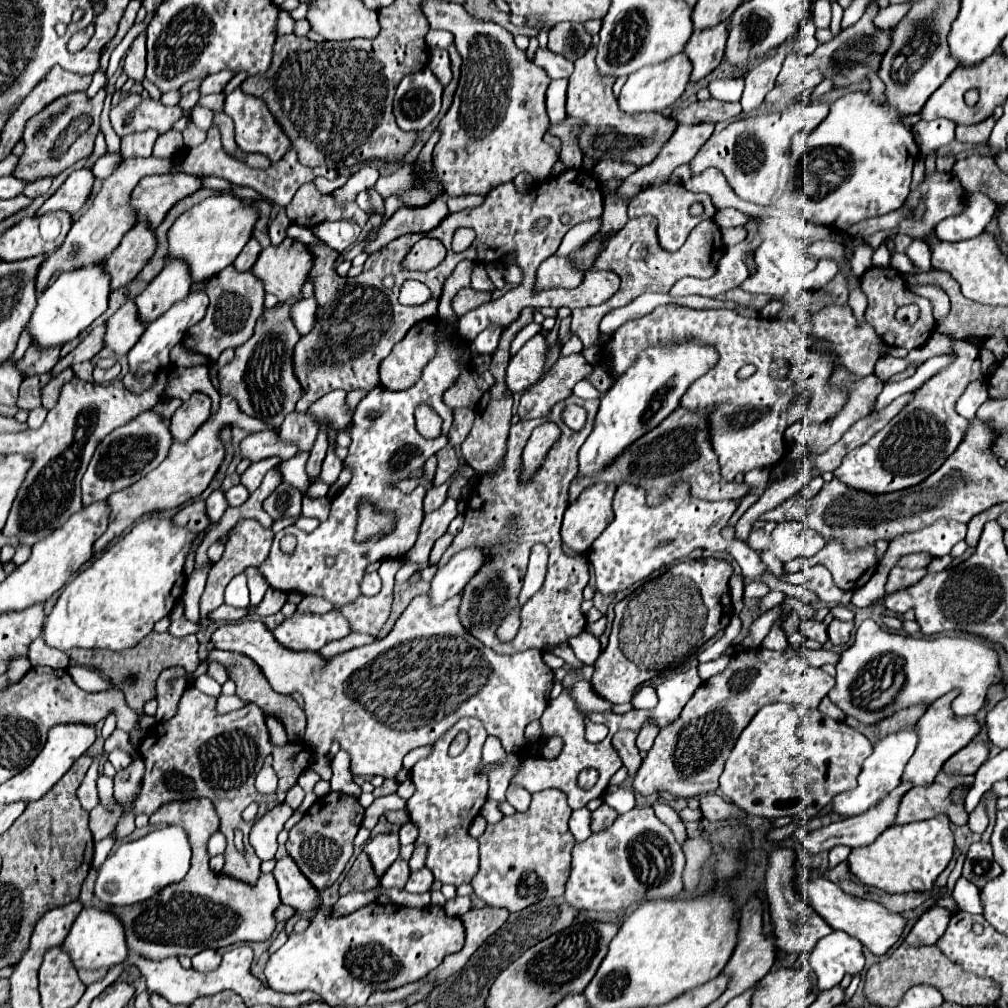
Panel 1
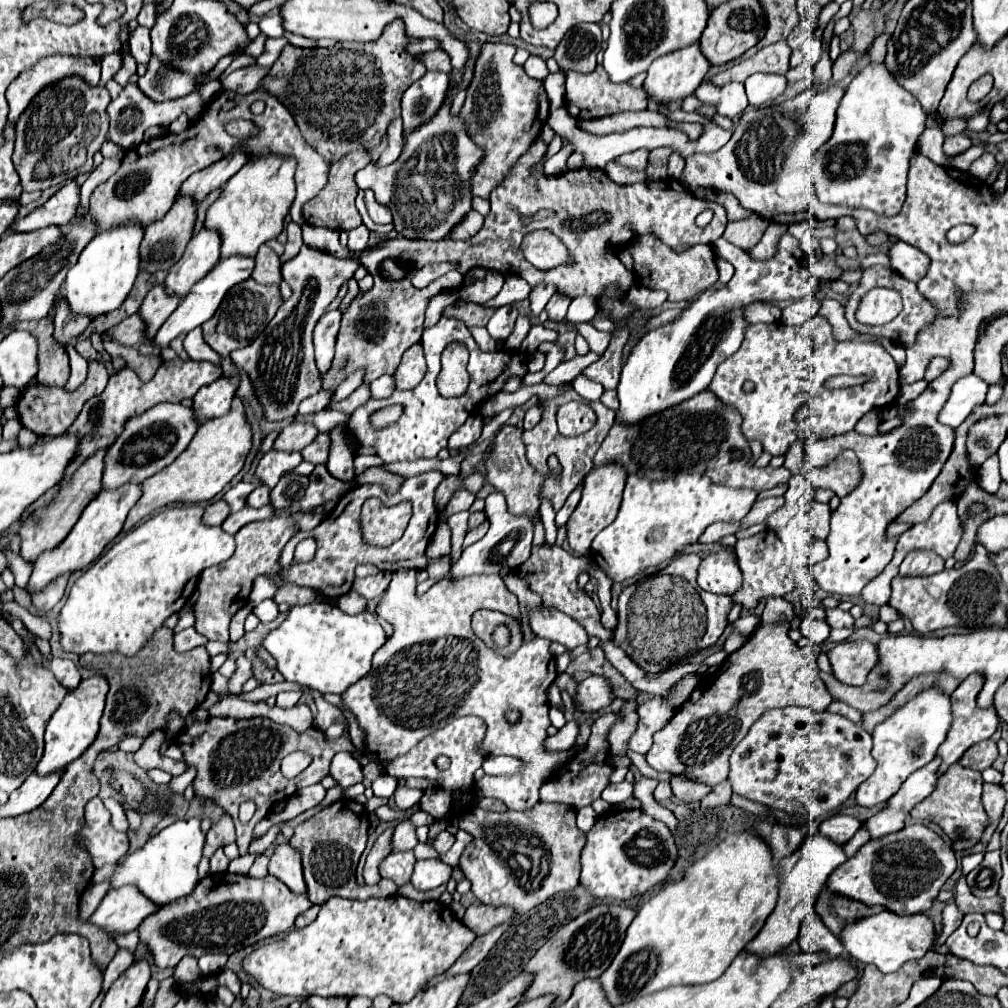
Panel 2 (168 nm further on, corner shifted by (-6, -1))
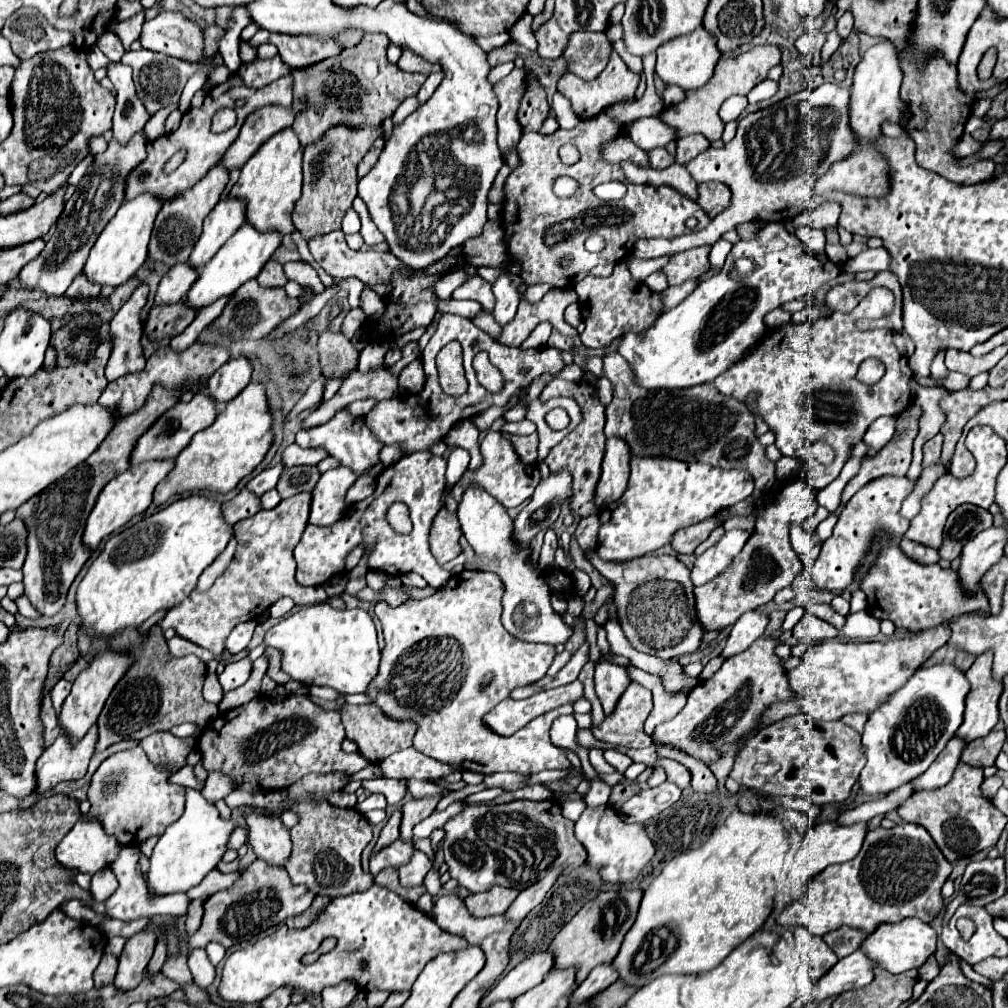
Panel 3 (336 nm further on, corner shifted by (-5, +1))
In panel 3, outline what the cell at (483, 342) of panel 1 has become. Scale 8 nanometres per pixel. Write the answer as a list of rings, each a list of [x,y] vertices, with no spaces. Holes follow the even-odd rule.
[[[499,276],[499,280],[493,282],[493,294],[497,298],[493,318],[497,324],[503,326],[513,320],[513,316],[517,312],[517,304],[519,304],[519,294],[509,276]]]

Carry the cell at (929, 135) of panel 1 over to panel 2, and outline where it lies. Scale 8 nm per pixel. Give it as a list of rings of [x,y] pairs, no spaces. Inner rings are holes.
[[[984,110],[984,112],[968,118],[968,120],[966,120],[966,130],[970,130],[970,132],[982,132],[982,130],[986,130],[986,126],[988,126],[988,116],[990,116],[990,112]]]

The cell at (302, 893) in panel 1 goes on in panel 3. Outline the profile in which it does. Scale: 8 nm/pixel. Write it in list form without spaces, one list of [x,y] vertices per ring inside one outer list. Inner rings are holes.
[[[245,810],[243,818],[249,828],[249,844],[257,858],[273,866],[283,866],[291,854],[291,840],[281,818],[257,810]]]

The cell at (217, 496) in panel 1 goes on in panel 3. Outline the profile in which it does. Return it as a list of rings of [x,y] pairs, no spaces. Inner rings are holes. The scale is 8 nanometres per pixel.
[[[277,462],[277,464],[273,464],[273,466],[265,468],[259,476],[255,476],[255,478],[247,484],[247,488],[249,488],[255,496],[263,496],[263,492],[267,492],[267,490],[271,490],[271,488],[277,486],[277,482],[279,482],[283,470],[285,470],[283,462]]]

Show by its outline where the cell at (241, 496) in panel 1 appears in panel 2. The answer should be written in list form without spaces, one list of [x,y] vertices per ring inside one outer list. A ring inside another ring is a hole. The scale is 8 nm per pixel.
[[[258,486],[256,490],[252,490],[252,494],[248,494],[248,506],[252,506],[252,508],[260,508],[260,506],[264,506],[264,504],[268,504],[268,494],[270,494],[270,490],[266,488],[266,486]]]

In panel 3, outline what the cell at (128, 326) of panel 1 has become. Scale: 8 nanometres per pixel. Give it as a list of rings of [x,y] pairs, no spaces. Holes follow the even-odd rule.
[[[189,262],[171,266],[171,270],[163,276],[159,284],[155,304],[175,304],[175,300],[181,300],[183,296],[187,296],[187,292],[191,290],[197,278],[199,278],[199,272],[197,268],[189,266]]]

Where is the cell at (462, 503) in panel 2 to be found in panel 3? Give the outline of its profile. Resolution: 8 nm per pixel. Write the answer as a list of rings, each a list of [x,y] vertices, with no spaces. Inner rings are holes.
[[[489,430],[485,434],[485,438],[481,440],[481,454],[483,454],[483,468],[479,470],[467,470],[465,472],[465,478],[461,478],[455,488],[453,488],[453,498],[459,502],[461,500],[461,494],[463,494],[463,488],[469,484],[469,482],[475,482],[479,486],[483,486],[497,502],[501,502],[505,508],[515,508],[515,506],[521,506],[531,494],[533,490],[537,488],[539,480],[541,480],[541,474],[539,474],[539,468],[535,464],[523,464],[519,460],[519,456],[515,454],[515,448],[511,446],[511,440],[507,440],[501,432],[493,432]]]

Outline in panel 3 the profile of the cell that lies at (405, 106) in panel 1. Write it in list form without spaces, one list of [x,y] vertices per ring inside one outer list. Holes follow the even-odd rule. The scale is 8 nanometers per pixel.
[[[443,72],[429,74],[429,78],[427,78],[427,80],[425,80],[425,84],[421,86],[421,90],[419,90],[417,98],[419,98],[421,102],[427,102],[427,100],[433,96],[433,92],[437,90],[437,86],[441,84],[441,80],[443,80]]]

